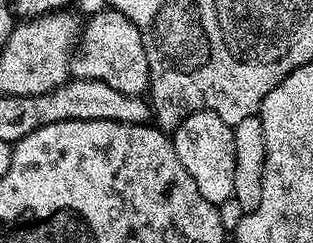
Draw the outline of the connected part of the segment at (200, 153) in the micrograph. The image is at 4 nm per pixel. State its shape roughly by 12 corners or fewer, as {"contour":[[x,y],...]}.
{"contour":[[210,111],[171,134],[202,199],[233,197],[232,126]]}

